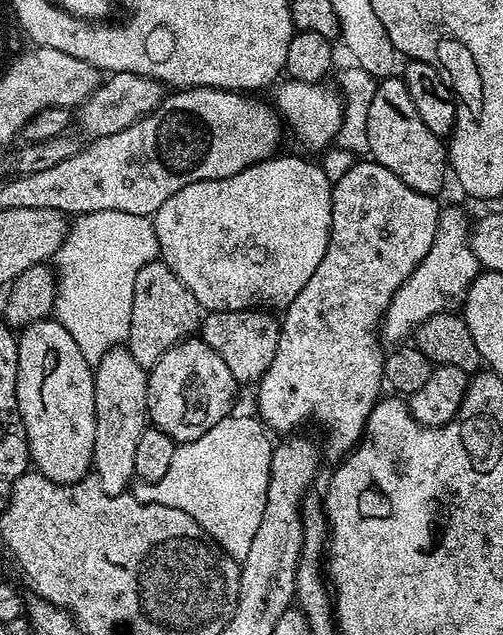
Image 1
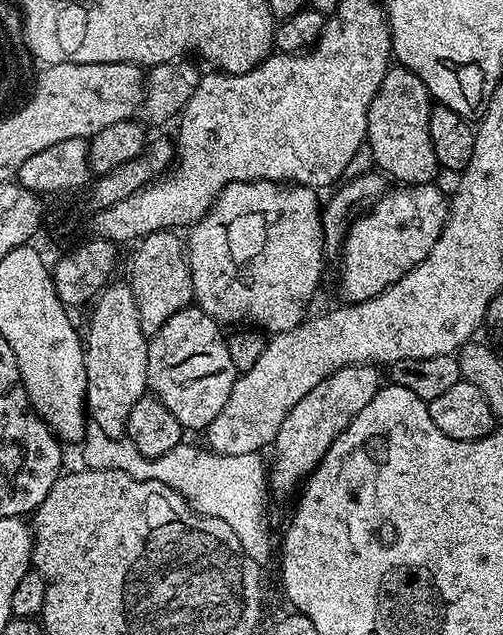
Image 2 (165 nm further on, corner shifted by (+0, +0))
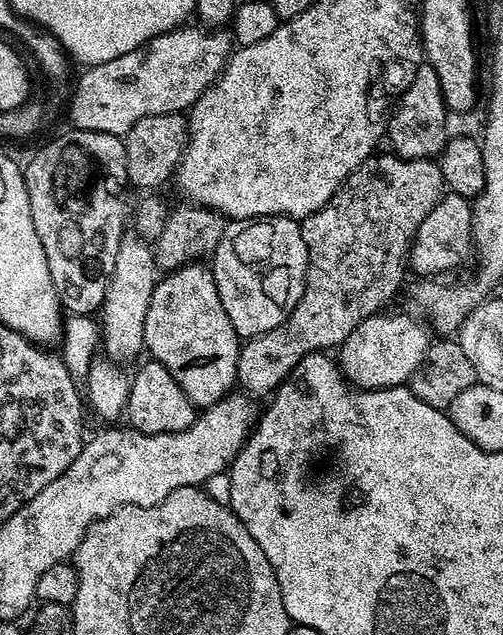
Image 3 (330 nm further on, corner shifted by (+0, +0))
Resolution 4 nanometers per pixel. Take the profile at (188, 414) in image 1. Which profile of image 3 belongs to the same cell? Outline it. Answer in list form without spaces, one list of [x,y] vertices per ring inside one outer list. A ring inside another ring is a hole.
[[[200,262],[184,264],[161,275],[152,292],[150,310],[146,310],[144,323],[144,346],[147,355],[166,366],[170,374],[174,374],[174,382],[178,382],[178,386],[186,390],[186,398],[190,398],[190,402],[200,410],[218,403],[233,391],[237,383],[236,371],[242,347],[242,337],[236,333],[226,309],[222,307],[222,298],[218,298],[218,286],[214,282],[212,269],[205,265],[203,268],[202,265]]]

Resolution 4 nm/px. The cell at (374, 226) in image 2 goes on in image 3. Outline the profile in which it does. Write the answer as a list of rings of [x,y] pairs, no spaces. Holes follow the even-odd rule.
[[[448,192],[447,194],[440,197],[440,201],[436,203],[434,206],[434,210],[430,210],[430,214],[426,214],[426,218],[422,218],[422,226],[418,226],[418,230],[416,231],[416,236],[412,239],[412,249],[408,252],[408,262],[407,267],[409,269],[412,268],[414,271],[417,272],[417,277],[420,278],[436,278],[439,277],[441,274],[448,274],[444,272],[452,272],[455,268],[460,268],[463,266],[464,263],[471,261],[474,256],[474,241],[472,239],[472,205],[470,203],[469,197],[466,196],[459,196],[458,194],[454,194],[453,192]]]

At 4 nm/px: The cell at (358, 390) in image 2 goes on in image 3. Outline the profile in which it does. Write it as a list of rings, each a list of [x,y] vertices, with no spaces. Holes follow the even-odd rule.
[[[396,312],[393,316],[377,314],[368,316],[338,345],[338,363],[344,379],[353,388],[398,388],[407,385],[426,358],[430,343],[430,328],[423,319],[403,316]]]

